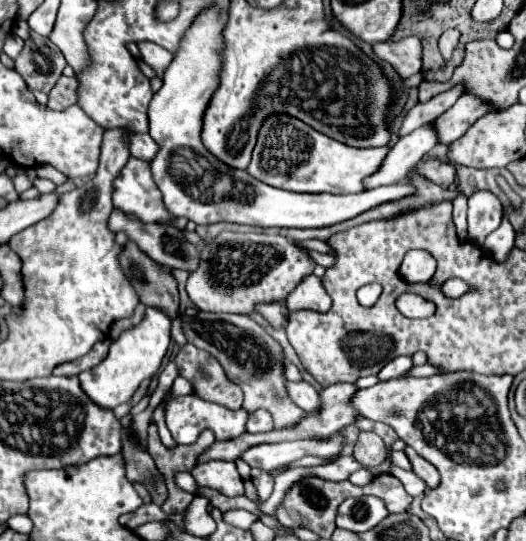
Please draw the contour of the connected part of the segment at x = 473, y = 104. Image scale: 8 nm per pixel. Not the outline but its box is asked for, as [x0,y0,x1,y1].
[433,93,495,145]

